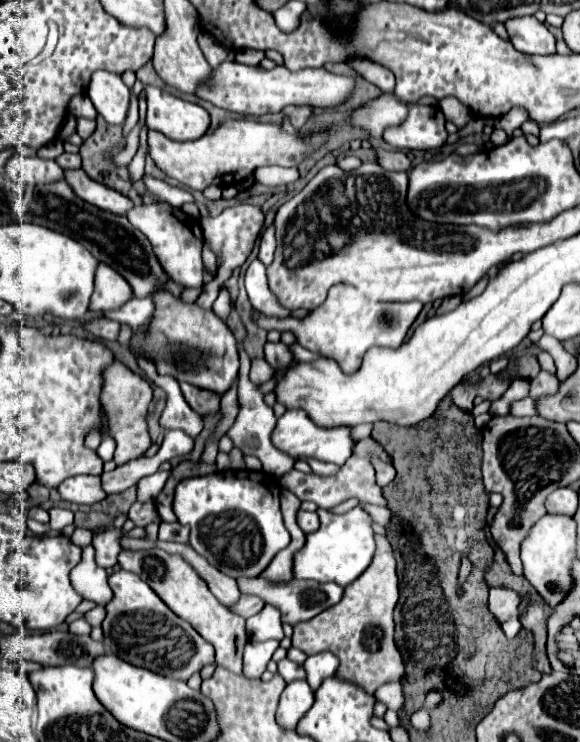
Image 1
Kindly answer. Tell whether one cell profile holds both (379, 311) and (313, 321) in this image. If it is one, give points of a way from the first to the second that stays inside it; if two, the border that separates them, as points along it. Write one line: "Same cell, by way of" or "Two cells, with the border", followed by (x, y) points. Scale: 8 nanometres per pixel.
Same cell, by way of (346, 333)

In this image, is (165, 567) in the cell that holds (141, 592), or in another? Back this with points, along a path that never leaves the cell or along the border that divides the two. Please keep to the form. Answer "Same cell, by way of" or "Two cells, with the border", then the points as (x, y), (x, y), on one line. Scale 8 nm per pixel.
Two cells, with the border (122, 569), (140, 576), (176, 616), (189, 622), (192, 628), (206, 640)

